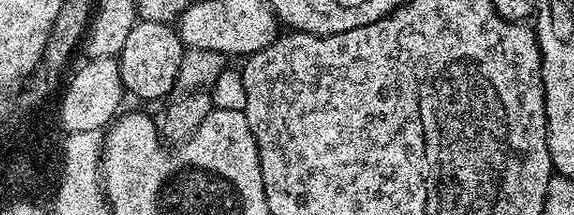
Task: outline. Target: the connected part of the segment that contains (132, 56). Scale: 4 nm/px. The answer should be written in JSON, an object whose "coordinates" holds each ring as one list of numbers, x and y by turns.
{"coordinates":[[136,19,117,57,124,89,130,95,132,92,139,100,159,100,167,95,170,97,176,91,175,83,184,51,184,42,171,24]]}

